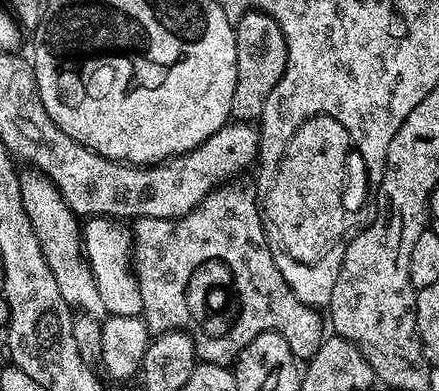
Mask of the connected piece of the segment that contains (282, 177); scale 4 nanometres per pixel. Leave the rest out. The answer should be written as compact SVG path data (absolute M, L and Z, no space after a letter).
M316 114L303 122L291 137L287 152L274 172L274 182L264 199L263 211L267 223L276 230L283 248L293 261L301 264L318 262L330 248L335 247L346 228L348 213L343 208L345 166L353 140L348 129L340 121L325 114Z

